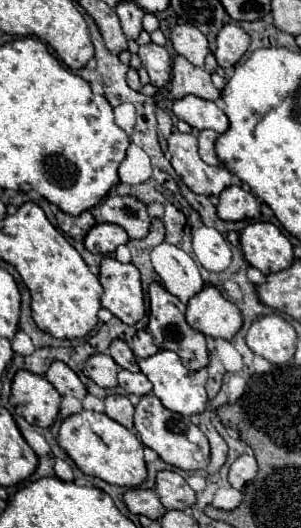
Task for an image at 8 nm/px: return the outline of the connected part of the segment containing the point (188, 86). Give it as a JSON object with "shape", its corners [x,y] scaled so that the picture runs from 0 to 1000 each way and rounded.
{"shape":[[[605,106],[578,110],[565,170],[571,170],[578,186],[611,186],[625,178],[645,178],[658,186],[704,189],[704,193],[731,186],[731,174],[718,170],[718,163],[698,152],[698,136],[618,117],[618,110],[605,110]]]}

